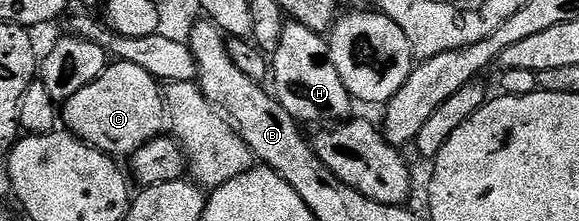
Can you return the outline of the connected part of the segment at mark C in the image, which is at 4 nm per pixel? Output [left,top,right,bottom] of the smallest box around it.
[62,60,170,159]

